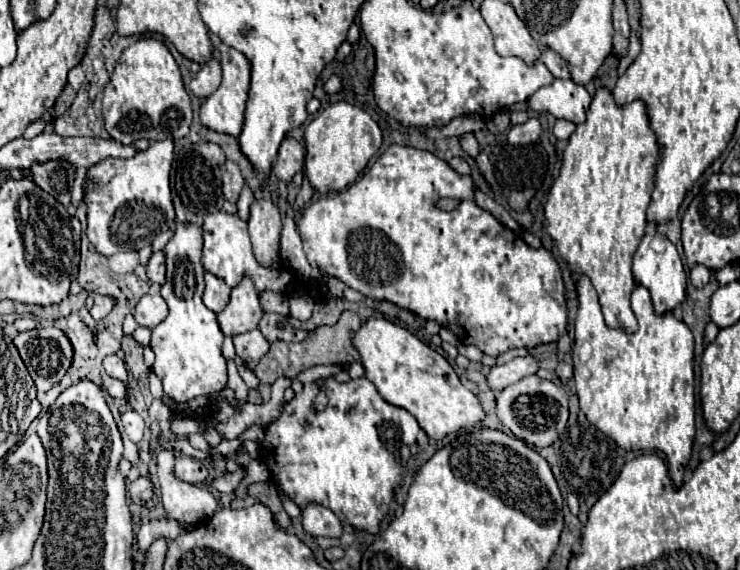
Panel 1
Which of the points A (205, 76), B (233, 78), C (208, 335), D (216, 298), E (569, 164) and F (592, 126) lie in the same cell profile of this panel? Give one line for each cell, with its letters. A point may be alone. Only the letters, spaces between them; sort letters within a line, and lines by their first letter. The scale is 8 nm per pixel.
A
B
C
D
E F

